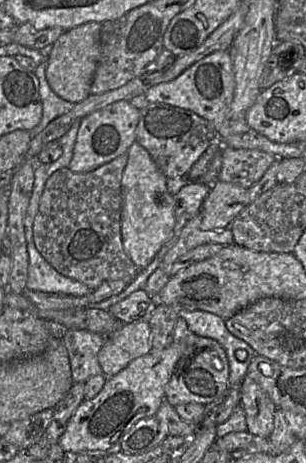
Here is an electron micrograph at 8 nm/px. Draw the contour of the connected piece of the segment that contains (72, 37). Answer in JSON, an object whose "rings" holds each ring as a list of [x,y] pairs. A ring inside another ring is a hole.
{"rings":[[[89,22],[65,31],[52,45],[47,58],[46,78],[60,98],[77,104],[91,94],[91,86],[100,56],[101,24]]]}

